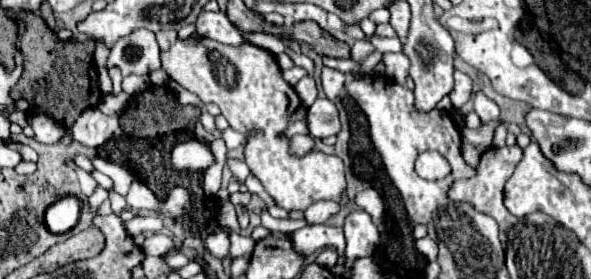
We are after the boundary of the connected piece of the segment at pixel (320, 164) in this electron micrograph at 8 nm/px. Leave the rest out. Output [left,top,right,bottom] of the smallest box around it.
[161,36,345,210]

